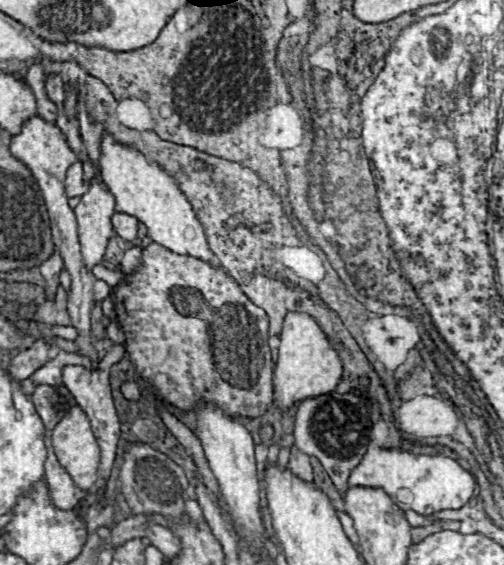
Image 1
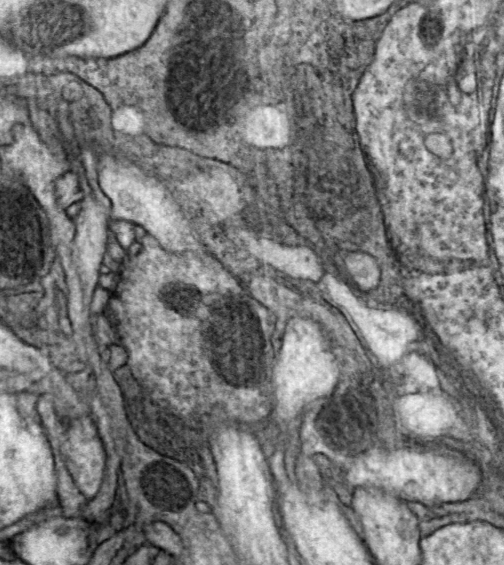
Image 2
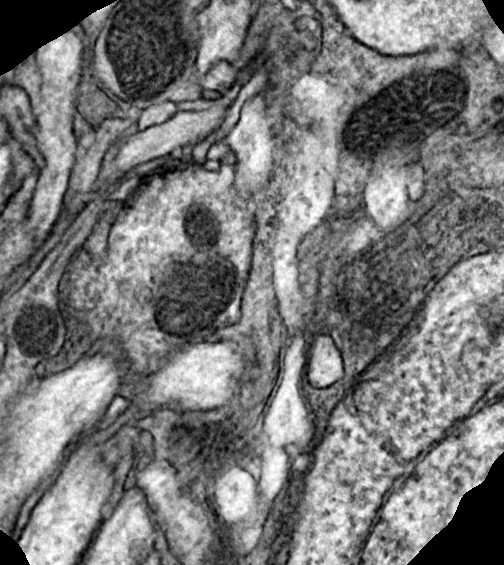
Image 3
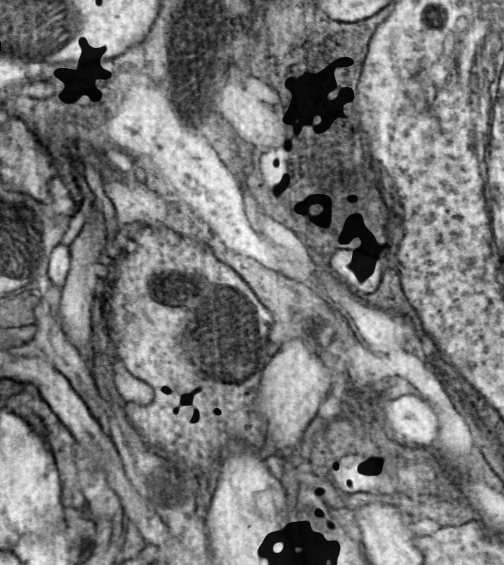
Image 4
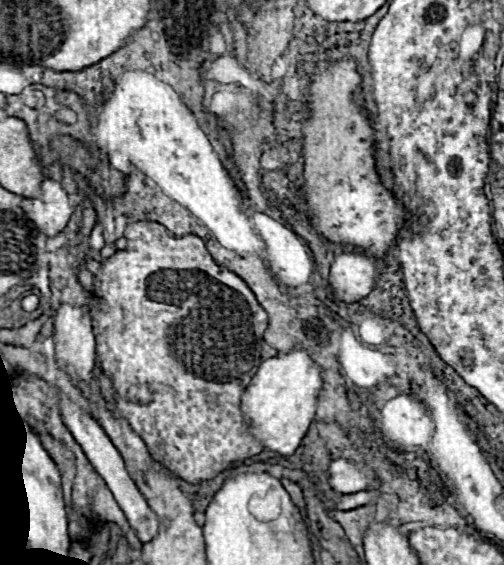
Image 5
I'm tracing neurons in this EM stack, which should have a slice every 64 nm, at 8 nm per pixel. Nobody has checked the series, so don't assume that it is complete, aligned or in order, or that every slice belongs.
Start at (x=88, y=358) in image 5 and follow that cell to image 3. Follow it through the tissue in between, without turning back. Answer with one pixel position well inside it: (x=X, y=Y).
(x=184, y=127)

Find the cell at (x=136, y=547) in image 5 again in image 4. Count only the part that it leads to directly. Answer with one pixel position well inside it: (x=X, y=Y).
(x=104, y=501)

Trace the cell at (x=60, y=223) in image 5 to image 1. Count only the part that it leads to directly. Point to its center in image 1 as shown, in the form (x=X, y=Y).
(x=76, y=184)

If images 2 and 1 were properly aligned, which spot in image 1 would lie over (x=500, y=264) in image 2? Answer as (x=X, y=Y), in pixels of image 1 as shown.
(x=501, y=274)

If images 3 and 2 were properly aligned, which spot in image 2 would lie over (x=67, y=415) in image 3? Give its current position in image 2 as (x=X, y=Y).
(x=255, y=510)

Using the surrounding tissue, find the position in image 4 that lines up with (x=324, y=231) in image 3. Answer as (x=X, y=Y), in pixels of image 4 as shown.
(x=251, y=194)

